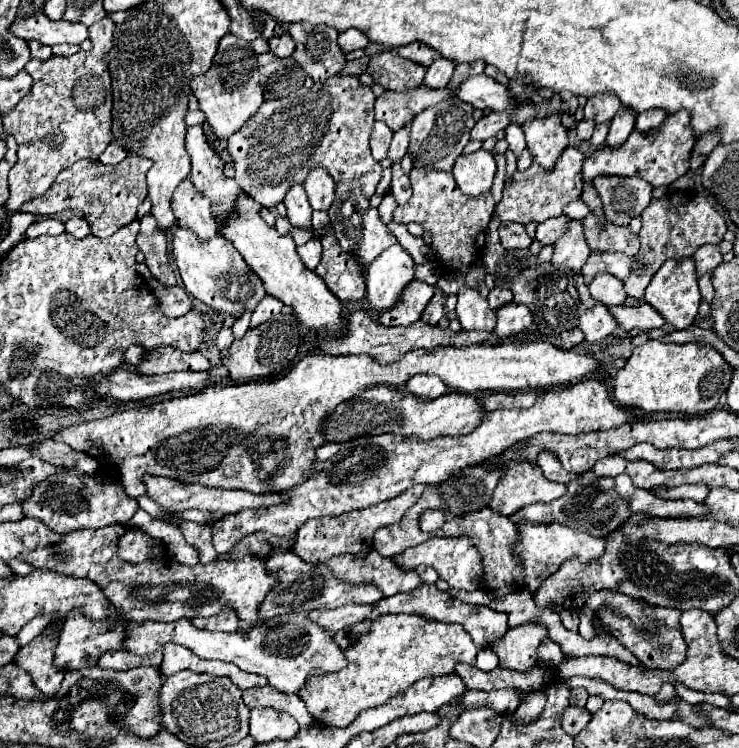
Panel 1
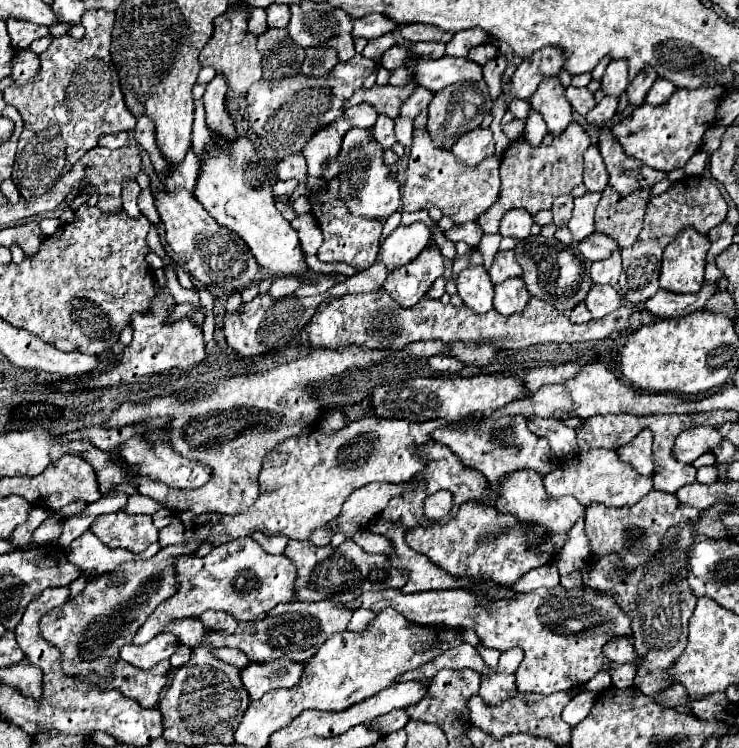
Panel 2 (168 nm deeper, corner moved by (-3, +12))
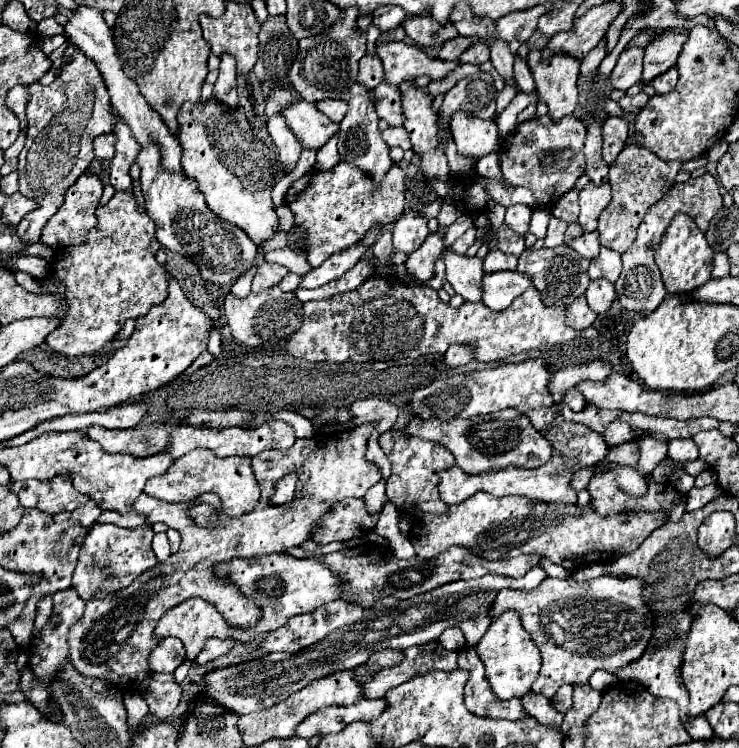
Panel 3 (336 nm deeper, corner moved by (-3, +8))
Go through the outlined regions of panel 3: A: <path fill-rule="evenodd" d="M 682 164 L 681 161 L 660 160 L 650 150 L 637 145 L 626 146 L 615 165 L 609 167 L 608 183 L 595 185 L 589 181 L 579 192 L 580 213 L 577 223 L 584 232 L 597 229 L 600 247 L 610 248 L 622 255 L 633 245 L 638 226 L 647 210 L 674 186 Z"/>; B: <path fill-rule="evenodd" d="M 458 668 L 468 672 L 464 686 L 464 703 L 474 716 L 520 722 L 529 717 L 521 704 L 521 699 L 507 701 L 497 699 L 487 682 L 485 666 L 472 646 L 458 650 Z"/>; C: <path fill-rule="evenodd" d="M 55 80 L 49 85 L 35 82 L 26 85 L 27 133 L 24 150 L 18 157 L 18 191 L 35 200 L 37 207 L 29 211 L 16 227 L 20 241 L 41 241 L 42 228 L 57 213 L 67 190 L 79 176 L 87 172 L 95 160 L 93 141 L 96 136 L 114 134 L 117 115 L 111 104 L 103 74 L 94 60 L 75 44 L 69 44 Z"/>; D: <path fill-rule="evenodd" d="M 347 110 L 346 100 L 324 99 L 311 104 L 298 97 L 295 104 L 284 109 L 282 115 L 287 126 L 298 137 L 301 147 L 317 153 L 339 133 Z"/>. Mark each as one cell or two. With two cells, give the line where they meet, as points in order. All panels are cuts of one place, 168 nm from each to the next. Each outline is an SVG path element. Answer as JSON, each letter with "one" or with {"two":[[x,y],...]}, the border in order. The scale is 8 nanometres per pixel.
{"A":{"two":[[608,182],[611,188],[611,197],[598,216],[597,228]]},"B":"one","C":"one","D":{"two":[[313,104],[328,118],[339,123]]}}

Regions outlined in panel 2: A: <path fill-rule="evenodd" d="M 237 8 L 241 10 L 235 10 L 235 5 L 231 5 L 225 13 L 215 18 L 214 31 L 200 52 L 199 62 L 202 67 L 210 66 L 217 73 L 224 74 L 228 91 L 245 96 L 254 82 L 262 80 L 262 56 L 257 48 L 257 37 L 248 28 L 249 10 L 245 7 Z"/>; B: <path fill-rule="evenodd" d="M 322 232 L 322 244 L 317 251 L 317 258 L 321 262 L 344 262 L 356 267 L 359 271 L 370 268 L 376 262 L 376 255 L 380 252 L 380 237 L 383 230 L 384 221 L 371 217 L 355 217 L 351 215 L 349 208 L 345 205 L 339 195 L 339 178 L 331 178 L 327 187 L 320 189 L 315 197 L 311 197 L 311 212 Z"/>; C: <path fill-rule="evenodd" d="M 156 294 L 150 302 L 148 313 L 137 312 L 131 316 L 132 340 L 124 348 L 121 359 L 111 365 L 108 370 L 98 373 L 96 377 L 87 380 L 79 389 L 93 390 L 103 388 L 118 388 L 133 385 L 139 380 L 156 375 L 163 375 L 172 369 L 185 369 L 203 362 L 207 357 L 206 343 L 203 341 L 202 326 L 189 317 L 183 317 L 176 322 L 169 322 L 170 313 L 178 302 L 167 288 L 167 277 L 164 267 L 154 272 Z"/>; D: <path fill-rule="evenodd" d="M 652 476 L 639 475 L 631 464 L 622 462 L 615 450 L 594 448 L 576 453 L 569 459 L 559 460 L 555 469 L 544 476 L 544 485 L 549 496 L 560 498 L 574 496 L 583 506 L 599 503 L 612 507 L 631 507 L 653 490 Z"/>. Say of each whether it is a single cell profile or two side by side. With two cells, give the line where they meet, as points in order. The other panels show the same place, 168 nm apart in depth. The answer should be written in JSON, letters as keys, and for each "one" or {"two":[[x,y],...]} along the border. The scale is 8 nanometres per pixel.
{"A":"one","B":"one","C":"one","D":"one"}

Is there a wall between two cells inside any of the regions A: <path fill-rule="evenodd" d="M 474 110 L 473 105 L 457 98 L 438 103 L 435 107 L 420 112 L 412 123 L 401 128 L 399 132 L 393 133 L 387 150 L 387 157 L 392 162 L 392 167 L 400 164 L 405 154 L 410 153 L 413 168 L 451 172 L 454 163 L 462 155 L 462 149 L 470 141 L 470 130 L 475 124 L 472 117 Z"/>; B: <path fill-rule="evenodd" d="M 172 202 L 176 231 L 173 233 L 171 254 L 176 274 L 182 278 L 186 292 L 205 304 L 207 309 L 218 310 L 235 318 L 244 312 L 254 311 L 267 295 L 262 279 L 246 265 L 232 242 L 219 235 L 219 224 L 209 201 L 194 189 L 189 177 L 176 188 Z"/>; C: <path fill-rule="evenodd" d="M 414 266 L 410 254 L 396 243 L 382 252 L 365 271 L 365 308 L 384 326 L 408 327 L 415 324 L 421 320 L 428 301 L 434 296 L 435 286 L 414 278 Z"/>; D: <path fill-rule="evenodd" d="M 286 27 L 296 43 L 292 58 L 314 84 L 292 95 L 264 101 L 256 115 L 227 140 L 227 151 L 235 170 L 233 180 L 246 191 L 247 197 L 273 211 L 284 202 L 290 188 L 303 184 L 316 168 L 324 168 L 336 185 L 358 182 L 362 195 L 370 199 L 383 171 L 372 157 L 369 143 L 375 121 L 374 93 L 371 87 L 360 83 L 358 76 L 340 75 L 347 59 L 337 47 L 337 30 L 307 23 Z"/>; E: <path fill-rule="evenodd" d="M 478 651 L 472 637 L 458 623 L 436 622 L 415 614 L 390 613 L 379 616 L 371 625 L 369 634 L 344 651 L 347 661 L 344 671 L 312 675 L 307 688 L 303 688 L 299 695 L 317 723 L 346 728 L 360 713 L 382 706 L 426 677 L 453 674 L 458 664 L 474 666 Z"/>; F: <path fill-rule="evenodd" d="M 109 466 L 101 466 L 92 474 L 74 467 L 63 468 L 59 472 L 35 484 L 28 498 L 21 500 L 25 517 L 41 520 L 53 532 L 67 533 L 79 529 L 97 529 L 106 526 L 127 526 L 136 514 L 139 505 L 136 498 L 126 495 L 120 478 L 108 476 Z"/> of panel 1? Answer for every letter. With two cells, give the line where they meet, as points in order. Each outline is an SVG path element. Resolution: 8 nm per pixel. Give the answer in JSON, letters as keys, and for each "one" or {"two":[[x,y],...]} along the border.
{"A":{"two":[[409,125],[407,143],[409,152]]},"B":{"two":[[176,227],[188,229],[202,243],[206,243],[218,235]]},"C":{"two":[[415,279],[402,291],[398,304],[377,317]]},"D":{"two":[[338,74],[333,75],[322,83],[314,84]]},"E":"one","F":"one"}

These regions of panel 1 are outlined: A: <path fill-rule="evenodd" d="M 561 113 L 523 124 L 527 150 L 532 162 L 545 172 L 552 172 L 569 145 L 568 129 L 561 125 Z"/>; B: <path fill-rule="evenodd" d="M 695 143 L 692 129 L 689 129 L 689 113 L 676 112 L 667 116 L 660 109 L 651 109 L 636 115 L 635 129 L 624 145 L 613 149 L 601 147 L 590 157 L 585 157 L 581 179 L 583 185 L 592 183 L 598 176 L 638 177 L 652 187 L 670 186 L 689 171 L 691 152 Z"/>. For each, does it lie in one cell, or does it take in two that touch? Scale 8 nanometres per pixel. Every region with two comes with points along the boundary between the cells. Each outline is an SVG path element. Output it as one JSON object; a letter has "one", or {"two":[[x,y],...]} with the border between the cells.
{"A":"one","B":{"two":[[667,116],[655,131],[642,133],[634,129]]}}

